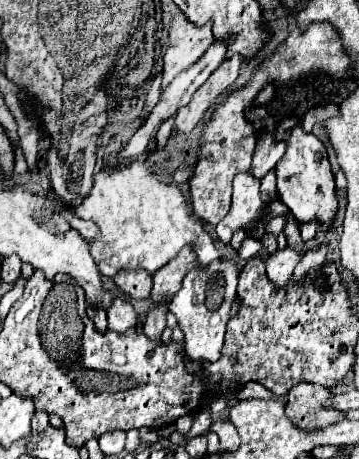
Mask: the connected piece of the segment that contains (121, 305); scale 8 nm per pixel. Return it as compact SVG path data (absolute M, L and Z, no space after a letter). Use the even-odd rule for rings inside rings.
M115 296L115 302L111 302L111 310L107 310L107 320L109 320L109 330L125 332L127 328L137 324L137 314L125 298Z

